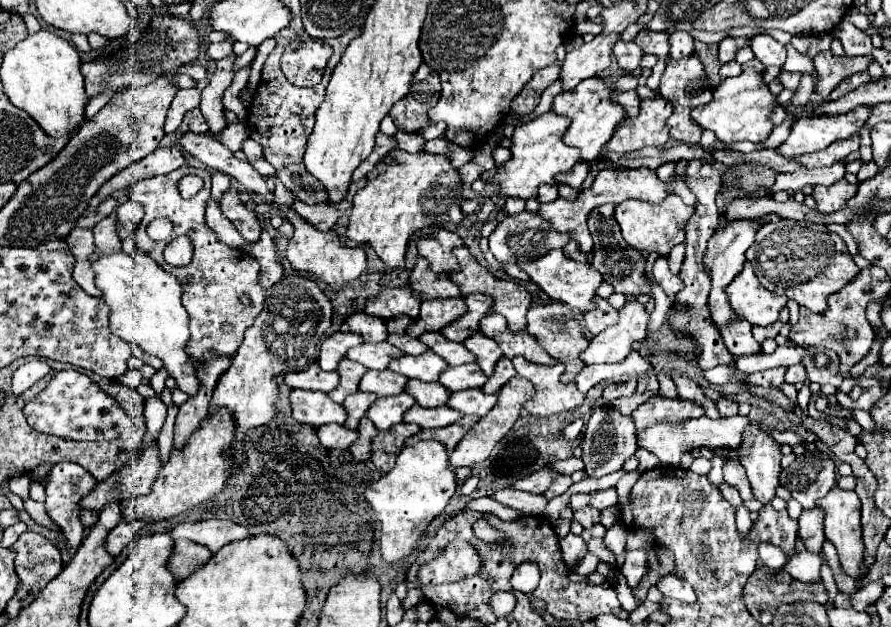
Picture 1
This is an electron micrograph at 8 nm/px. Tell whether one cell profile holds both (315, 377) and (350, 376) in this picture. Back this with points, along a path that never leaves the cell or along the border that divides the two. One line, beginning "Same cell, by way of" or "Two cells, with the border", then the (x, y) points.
Two cells, with the border (328, 393), (331, 392), (331, 390), (334, 390), (339, 385), (340, 376), (336, 370)

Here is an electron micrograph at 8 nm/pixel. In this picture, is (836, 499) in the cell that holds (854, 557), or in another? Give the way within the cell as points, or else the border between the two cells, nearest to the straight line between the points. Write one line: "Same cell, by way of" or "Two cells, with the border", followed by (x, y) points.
Same cell, by way of (845, 528)

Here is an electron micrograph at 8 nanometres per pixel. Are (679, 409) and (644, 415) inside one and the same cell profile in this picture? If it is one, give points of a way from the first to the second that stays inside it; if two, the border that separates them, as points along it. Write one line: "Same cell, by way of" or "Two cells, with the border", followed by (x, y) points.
Same cell, by way of (661, 411)

